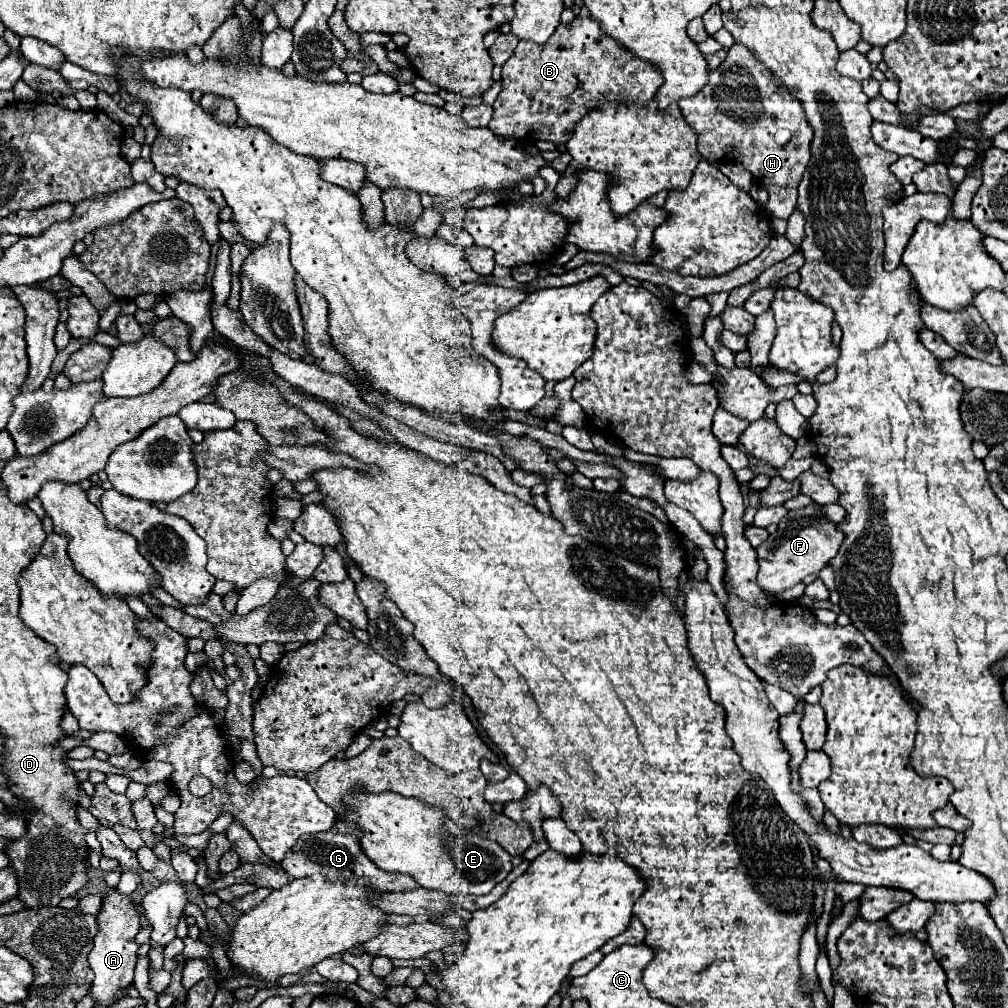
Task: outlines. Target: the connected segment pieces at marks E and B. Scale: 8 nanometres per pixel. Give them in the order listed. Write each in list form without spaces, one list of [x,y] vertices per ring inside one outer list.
[[[350,791],[342,805],[346,805],[346,811],[336,813],[336,821],[356,823],[360,827],[360,847],[362,851],[380,867],[386,871],[406,873],[418,881],[424,889],[438,889],[444,893],[460,893],[460,895],[486,895],[494,889],[496,883],[504,881],[506,875],[512,871],[512,857],[494,841],[480,837],[472,831],[464,835],[464,829],[454,825],[448,815],[444,815],[442,809],[426,805],[420,799],[414,797],[402,797],[394,791],[382,791],[382,793],[360,793]]]
[[[576,17],[570,23],[560,23],[546,45],[534,45],[530,41],[518,43],[514,55],[502,65],[502,91],[494,101],[494,115],[488,128],[500,137],[514,138],[524,144],[528,138],[531,142],[544,140],[560,145],[572,137],[576,123],[600,101],[626,99],[646,103],[654,99],[662,81],[664,77],[660,69],[656,69],[648,61],[642,61],[618,41],[602,33],[600,23],[596,19]]]

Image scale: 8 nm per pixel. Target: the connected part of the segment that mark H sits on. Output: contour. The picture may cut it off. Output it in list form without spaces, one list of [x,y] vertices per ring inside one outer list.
[[[732,45],[718,69],[708,73],[706,85],[696,95],[680,101],[680,109],[688,125],[698,133],[698,151],[706,161],[740,161],[754,179],[768,189],[770,197],[766,211],[780,219],[788,219],[792,215],[796,207],[796,189],[802,181],[806,163],[810,161],[810,141],[814,131],[808,125],[800,101],[790,95],[784,83],[776,83],[776,77],[764,63],[760,63],[744,45]]]

